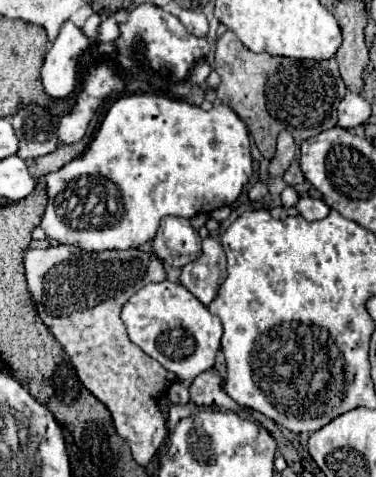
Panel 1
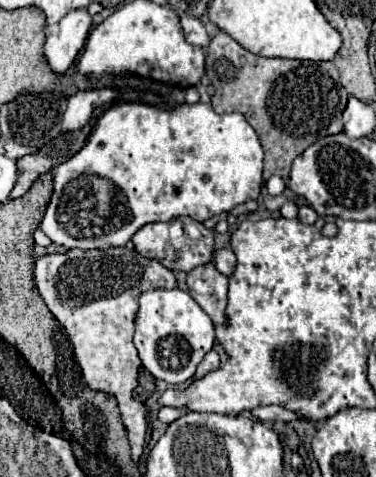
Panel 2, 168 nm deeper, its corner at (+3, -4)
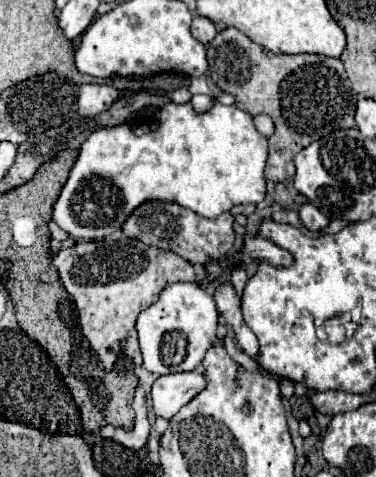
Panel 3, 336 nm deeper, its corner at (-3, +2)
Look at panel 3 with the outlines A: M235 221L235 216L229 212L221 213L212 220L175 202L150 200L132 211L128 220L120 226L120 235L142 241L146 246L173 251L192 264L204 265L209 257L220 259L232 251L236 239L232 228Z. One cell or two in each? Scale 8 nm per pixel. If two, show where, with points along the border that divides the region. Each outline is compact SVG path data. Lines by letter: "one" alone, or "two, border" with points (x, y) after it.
A: one

